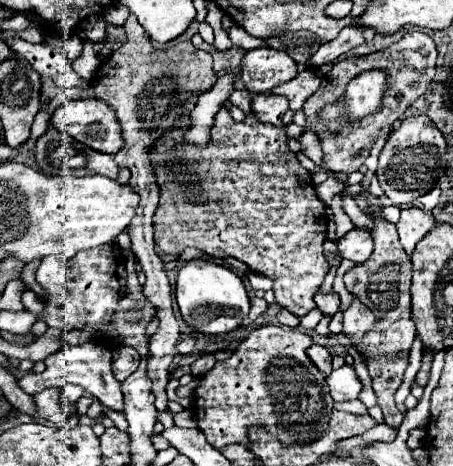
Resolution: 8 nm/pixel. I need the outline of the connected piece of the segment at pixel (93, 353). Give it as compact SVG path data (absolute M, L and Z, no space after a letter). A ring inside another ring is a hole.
M89 341L77 347L65 347L53 355L49 355L45 359L45 371L43 373L25 373L19 379L19 387L27 393L27 395L35 395L41 393L47 387L63 387L67 383L75 383L79 387L83 387L89 395L93 395L95 399L99 399L105 407L115 409L115 411L123 411L123 393L121 393L121 383L115 379L113 371L111 371L111 351ZM117 395L117 397L113 397Z

